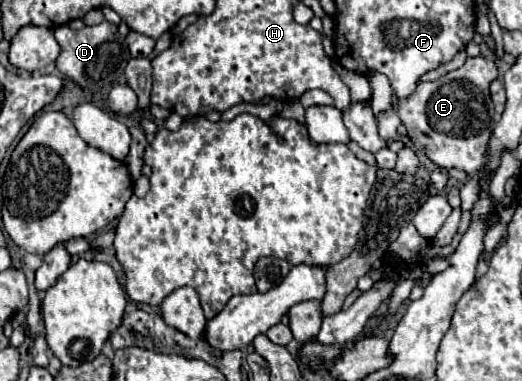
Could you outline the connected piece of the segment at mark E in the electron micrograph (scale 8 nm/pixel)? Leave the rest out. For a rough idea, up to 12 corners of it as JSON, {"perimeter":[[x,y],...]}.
{"perimeter":[[478,55],[420,81],[398,115],[442,169],[480,171],[494,129]]}

